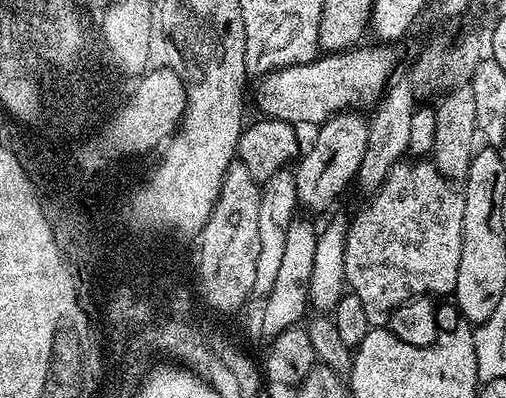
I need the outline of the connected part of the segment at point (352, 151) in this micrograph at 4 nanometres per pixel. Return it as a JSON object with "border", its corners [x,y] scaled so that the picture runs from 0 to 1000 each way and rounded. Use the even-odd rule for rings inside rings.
{"border":[[[706,279],[660,284],[625,327],[619,367],[593,387],[583,415],[583,470],[587,510],[597,528],[654,523],[666,492],[704,457],[709,410],[717,410],[717,389],[725,379],[729,337],[727,302],[713,291]]]}

